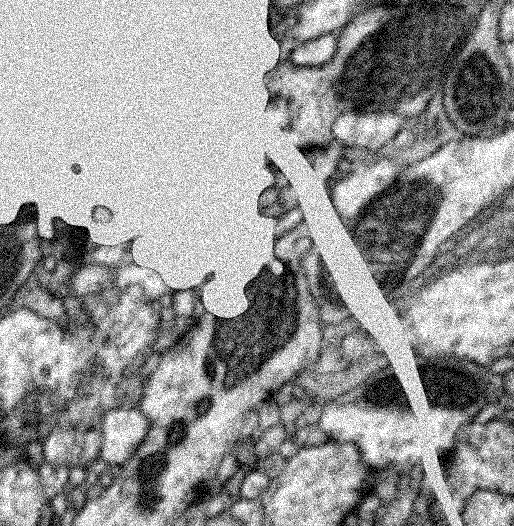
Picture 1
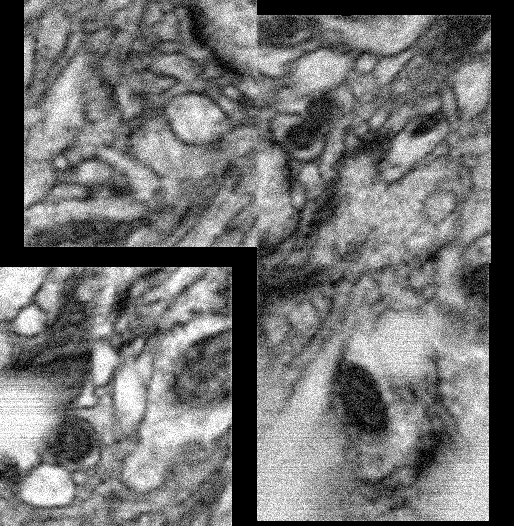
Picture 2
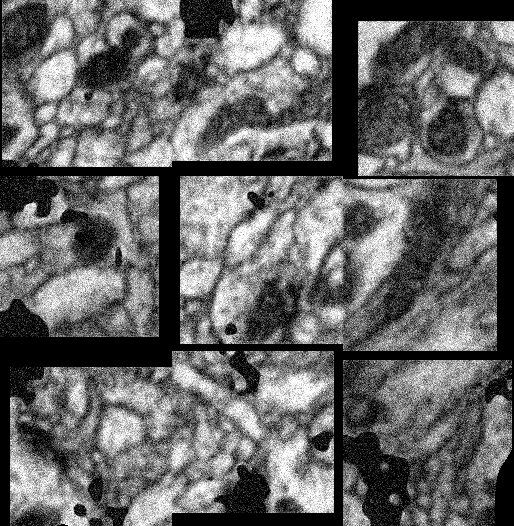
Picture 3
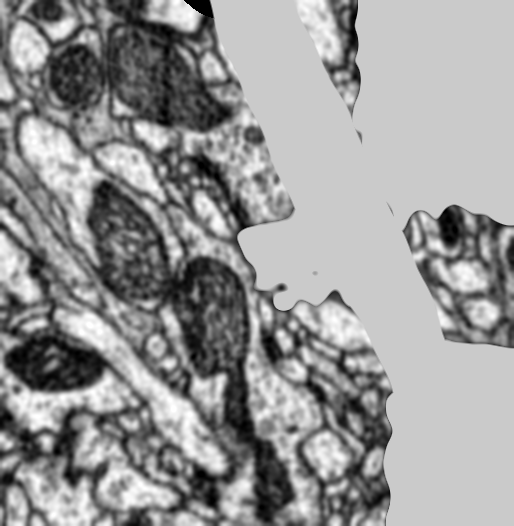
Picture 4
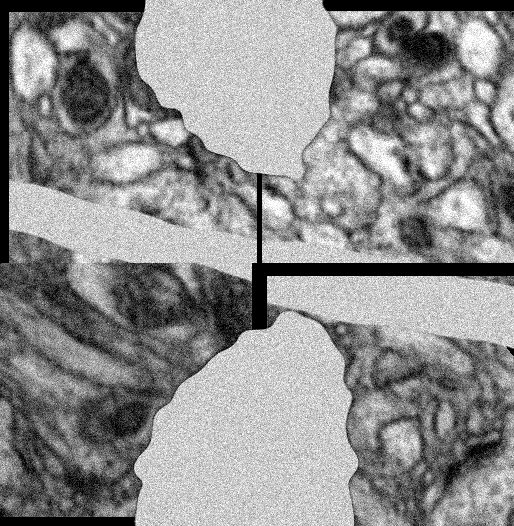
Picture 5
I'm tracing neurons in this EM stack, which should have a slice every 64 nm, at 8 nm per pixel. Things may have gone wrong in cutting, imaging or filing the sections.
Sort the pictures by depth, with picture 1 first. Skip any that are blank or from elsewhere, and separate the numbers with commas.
1, 4, 2, 5, 3

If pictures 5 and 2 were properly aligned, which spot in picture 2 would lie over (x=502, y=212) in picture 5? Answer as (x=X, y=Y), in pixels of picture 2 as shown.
(x=481, y=38)

